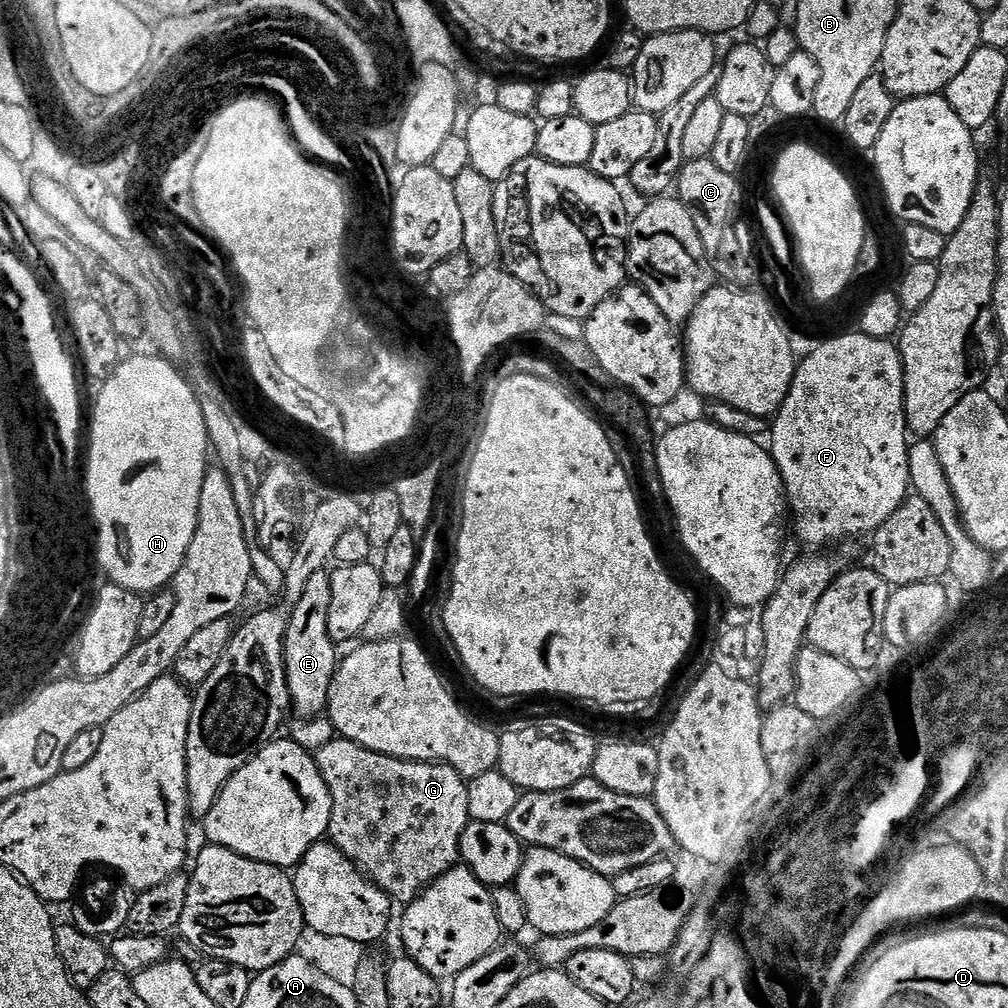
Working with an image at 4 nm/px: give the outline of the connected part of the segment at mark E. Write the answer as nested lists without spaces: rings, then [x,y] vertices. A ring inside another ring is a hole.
[[[327,571],[315,572],[307,582],[301,601],[294,608],[289,620],[284,640],[284,677],[288,683],[288,698],[291,707],[296,708],[295,715],[300,718],[319,717],[328,707],[330,682],[336,673],[338,655],[336,656],[337,641],[330,638],[328,619],[330,618],[330,575]]]

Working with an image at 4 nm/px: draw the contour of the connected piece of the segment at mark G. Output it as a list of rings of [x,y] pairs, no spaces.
[[[335,738],[327,742],[327,744],[314,753],[314,759],[318,770],[322,774],[322,778],[326,782],[326,786],[330,790],[330,798],[332,799],[327,839],[335,844],[338,850],[342,850],[346,854],[346,858],[353,860],[368,879],[380,885],[382,891],[397,905],[407,906],[411,900],[416,899],[420,895],[422,884],[419,884],[416,880],[431,882],[437,880],[444,872],[448,872],[451,868],[457,867],[458,861],[460,860],[460,839],[466,830],[466,826],[470,822],[468,815],[468,811],[470,810],[468,785],[465,777],[461,776],[458,770],[454,770],[448,764],[437,764],[427,760],[399,760],[393,756],[383,756],[369,748],[361,748],[353,740],[345,740],[343,738]]]

